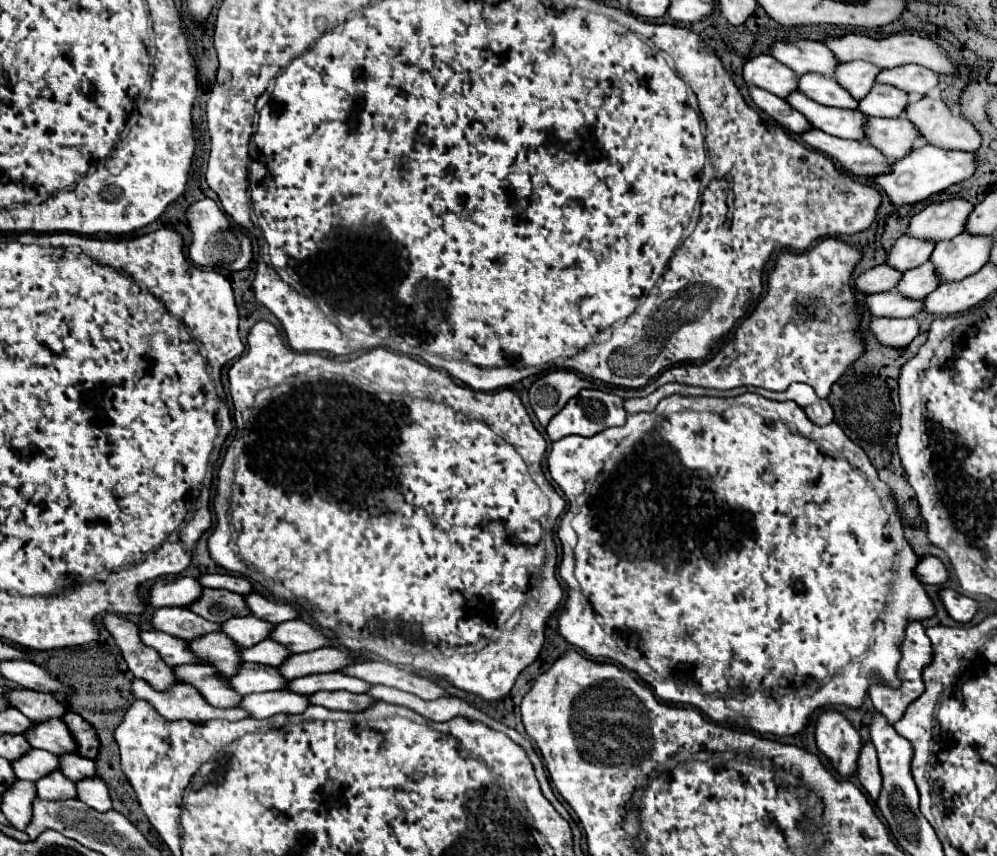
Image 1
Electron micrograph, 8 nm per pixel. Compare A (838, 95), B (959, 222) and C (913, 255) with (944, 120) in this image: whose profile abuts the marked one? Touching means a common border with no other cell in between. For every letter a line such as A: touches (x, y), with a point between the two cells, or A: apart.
A: apart
B: apart
C: apart

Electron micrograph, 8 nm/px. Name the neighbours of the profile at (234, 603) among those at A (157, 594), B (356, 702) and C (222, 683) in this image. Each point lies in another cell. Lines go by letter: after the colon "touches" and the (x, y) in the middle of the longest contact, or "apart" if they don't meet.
A: touches (197, 599)
B: apart
C: apart

